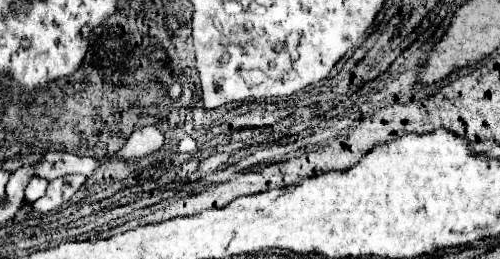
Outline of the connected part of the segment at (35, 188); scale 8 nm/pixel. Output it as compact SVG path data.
M33 176L29 184L25 188L25 200L28 202L35 202L35 194L42 195L47 190L47 180L41 178L41 176Z

